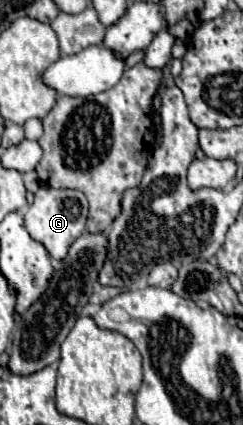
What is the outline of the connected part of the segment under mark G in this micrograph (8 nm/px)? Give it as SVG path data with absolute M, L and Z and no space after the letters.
M41 187L35 193L33 203L25 211L25 227L29 235L39 241L53 259L63 259L67 255L67 245L85 231L87 221L87 197L75 189L53 189Z

